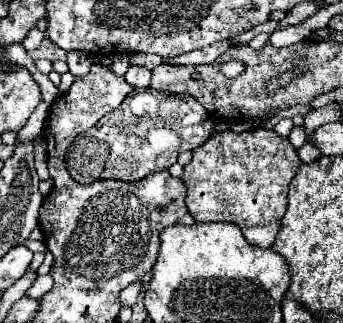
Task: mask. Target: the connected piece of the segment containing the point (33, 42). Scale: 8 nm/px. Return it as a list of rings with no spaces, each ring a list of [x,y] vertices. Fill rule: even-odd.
[[[34,28],[32,32],[28,32],[28,38],[24,40],[24,44],[22,44],[22,46],[24,46],[26,50],[36,50],[36,48],[40,46],[40,42],[42,42],[42,40],[44,40],[44,32],[40,32],[38,28]]]

